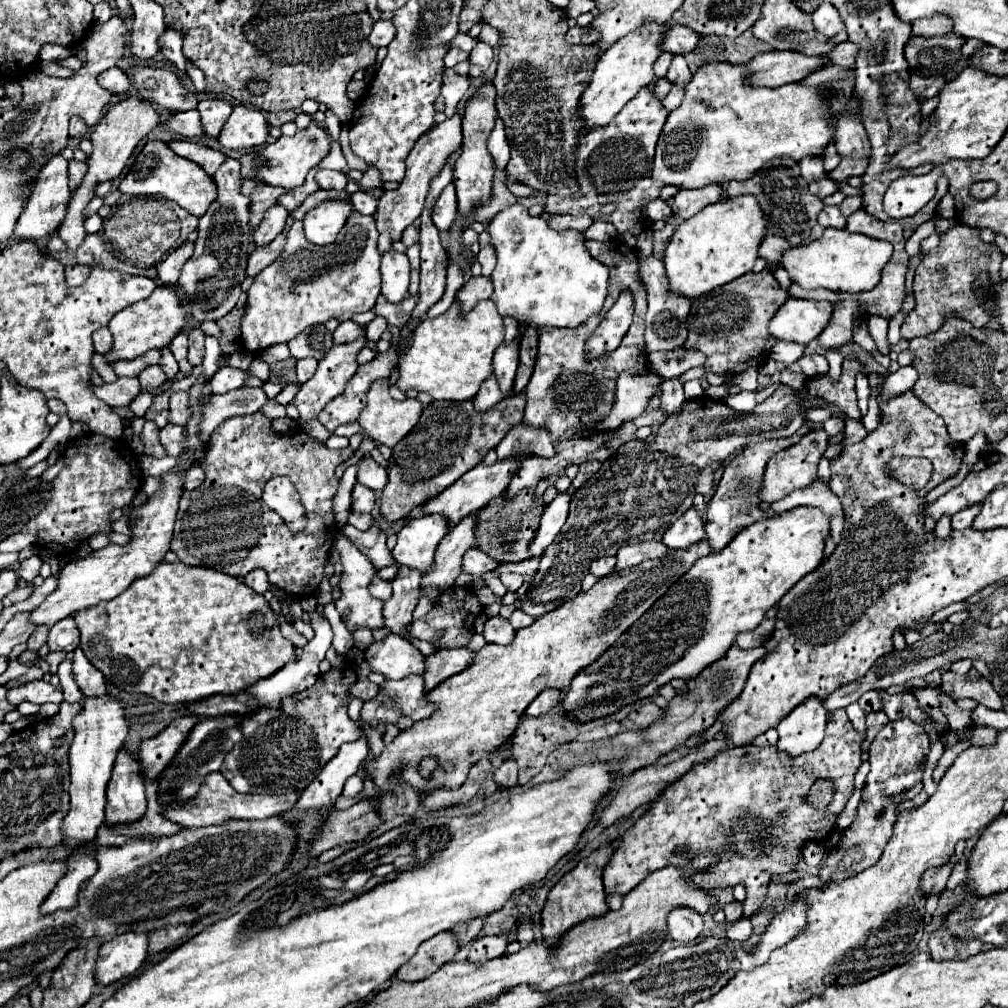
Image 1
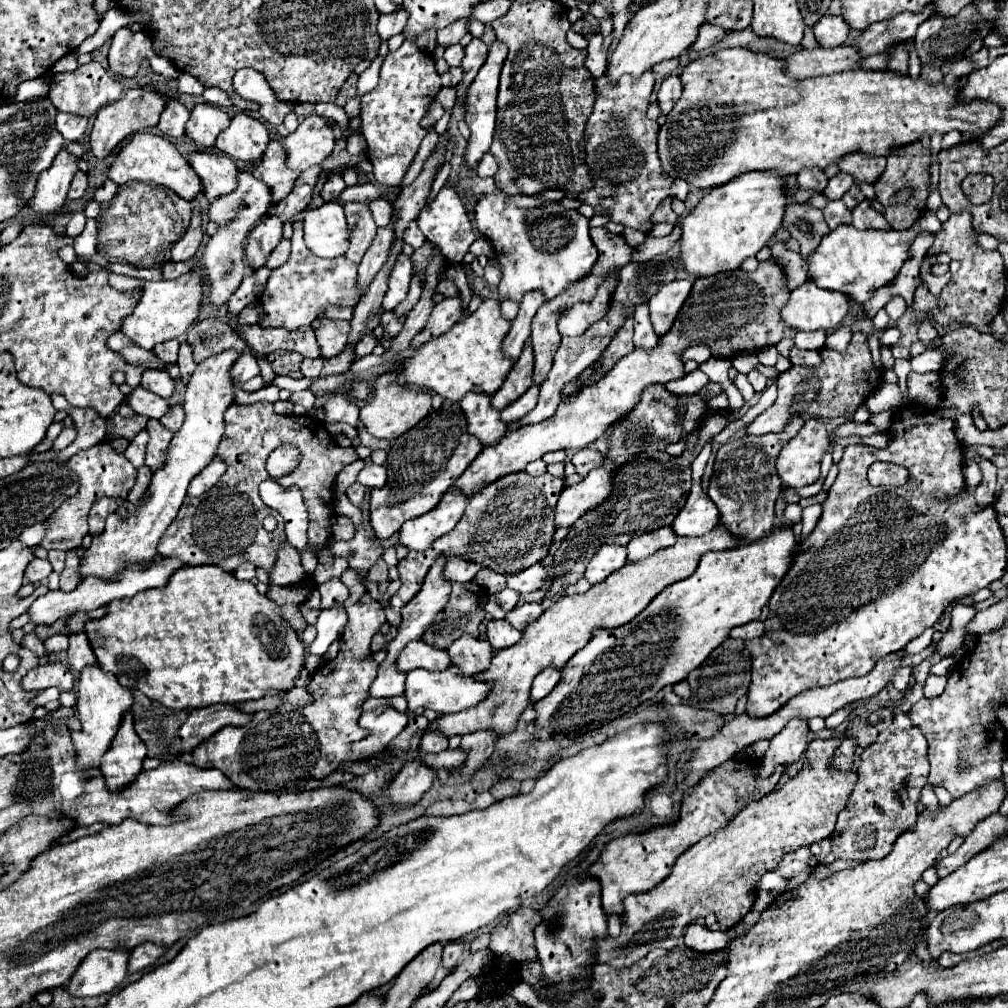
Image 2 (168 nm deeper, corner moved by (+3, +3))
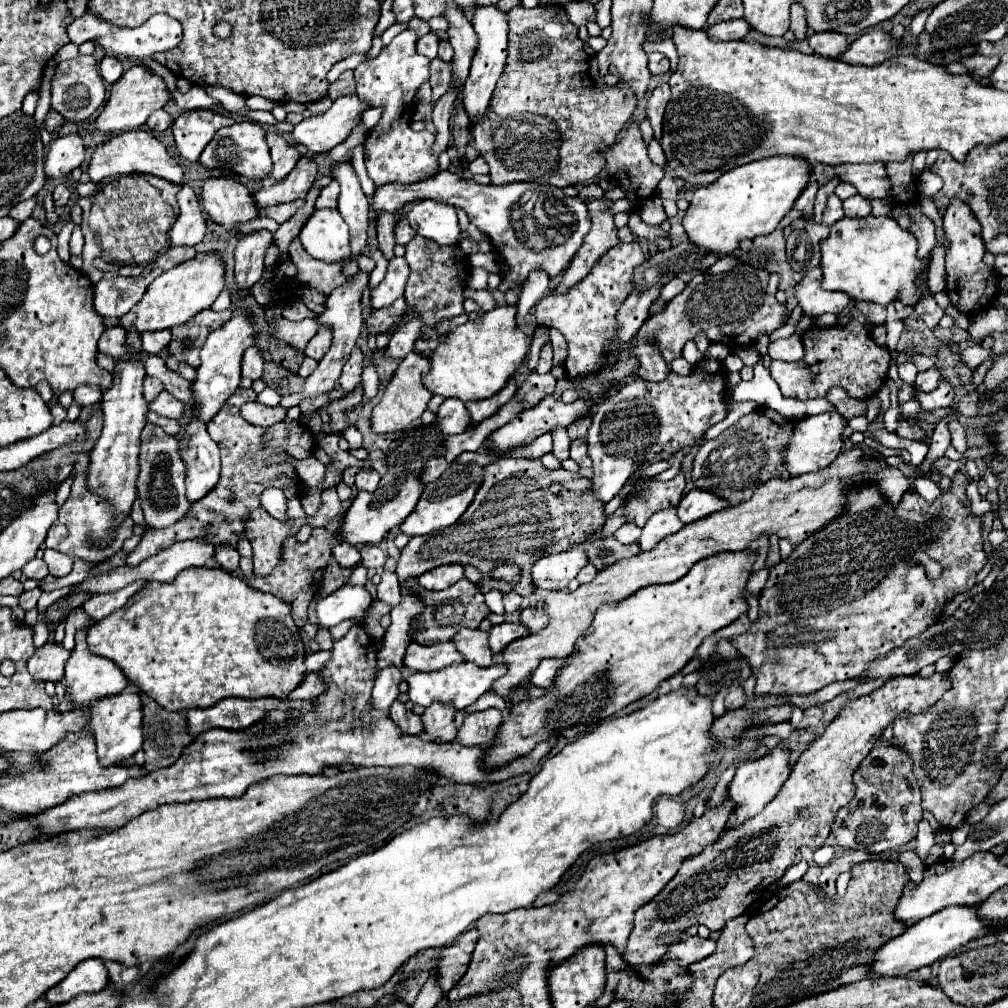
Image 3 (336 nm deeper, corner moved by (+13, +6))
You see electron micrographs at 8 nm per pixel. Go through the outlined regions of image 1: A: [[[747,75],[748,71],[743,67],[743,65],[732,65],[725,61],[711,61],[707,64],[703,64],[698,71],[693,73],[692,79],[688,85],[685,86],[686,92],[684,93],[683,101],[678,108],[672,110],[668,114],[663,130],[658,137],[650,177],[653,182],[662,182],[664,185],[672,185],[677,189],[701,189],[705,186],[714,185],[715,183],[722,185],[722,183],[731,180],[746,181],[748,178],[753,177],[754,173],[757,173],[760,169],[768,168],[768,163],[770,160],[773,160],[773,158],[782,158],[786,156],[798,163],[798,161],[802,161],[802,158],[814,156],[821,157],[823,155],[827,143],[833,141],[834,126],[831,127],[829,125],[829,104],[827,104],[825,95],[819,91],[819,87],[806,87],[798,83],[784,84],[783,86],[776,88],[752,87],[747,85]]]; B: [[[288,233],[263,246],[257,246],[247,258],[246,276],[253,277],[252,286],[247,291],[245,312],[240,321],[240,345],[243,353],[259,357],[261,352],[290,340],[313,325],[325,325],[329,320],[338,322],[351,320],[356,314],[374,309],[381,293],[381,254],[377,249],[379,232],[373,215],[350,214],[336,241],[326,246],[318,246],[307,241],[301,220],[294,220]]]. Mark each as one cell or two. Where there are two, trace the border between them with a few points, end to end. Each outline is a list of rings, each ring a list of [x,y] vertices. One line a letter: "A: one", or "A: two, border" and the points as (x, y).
A: one
B: two, border (287, 233), (284, 245), (278, 255), (252, 276)

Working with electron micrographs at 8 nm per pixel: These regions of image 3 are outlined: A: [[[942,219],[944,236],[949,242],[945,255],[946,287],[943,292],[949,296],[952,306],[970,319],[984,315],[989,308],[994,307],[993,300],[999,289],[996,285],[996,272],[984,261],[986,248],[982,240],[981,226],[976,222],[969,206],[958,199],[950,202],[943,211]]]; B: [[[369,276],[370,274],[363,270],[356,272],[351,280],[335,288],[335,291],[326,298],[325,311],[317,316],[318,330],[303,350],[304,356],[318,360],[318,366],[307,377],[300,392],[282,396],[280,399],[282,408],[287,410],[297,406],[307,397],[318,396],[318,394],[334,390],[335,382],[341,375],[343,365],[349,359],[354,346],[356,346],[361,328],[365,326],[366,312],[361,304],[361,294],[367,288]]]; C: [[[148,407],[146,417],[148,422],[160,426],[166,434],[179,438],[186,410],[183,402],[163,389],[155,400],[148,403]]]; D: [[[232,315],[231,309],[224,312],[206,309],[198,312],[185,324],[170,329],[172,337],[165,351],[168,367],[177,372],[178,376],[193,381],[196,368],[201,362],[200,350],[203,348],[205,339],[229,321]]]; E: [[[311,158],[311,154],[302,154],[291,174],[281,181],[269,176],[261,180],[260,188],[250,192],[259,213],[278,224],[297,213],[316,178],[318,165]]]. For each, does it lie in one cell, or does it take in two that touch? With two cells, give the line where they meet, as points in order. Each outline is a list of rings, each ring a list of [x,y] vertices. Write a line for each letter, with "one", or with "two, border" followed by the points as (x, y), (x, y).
A: one
B: two, border (318, 323), (326, 325), (332, 334), (330, 346), (320, 360)
C: two, border (149, 411), (152, 410), (159, 415), (182, 420)
D: two, border (167, 355), (174, 355), (180, 361), (185, 361), (195, 368)
E: two, border (303, 199), (297, 198), (277, 203), (268, 206), (262, 212)

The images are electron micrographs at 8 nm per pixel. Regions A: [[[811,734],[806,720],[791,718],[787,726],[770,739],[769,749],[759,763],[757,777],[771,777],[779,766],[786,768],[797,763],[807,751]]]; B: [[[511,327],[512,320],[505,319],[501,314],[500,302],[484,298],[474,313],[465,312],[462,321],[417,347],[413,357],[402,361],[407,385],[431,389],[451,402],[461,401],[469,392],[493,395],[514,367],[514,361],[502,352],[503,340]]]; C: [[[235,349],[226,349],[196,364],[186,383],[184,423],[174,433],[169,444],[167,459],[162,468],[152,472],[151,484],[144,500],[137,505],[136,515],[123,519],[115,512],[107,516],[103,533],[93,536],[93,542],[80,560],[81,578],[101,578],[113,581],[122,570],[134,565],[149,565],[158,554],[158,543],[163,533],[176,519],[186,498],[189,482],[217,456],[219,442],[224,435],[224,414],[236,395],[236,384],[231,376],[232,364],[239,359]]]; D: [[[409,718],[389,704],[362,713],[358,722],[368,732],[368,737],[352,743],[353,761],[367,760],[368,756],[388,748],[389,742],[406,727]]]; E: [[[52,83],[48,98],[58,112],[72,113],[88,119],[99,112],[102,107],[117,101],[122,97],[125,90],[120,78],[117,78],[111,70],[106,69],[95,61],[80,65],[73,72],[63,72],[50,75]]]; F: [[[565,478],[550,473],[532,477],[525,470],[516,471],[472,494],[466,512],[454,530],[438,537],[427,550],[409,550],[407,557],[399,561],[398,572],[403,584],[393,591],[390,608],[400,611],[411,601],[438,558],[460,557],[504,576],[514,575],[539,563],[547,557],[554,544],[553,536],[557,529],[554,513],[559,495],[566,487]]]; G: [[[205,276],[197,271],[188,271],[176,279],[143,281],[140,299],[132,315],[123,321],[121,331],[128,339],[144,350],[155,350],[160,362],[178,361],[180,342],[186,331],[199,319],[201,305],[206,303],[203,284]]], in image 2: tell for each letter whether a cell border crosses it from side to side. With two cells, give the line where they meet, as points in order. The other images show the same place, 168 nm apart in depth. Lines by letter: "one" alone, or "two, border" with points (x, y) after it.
A: one
B: one
C: one
D: one
E: one
F: one
G: two, border (180, 339), (171, 338), (164, 342), (159, 342), (154, 349)

